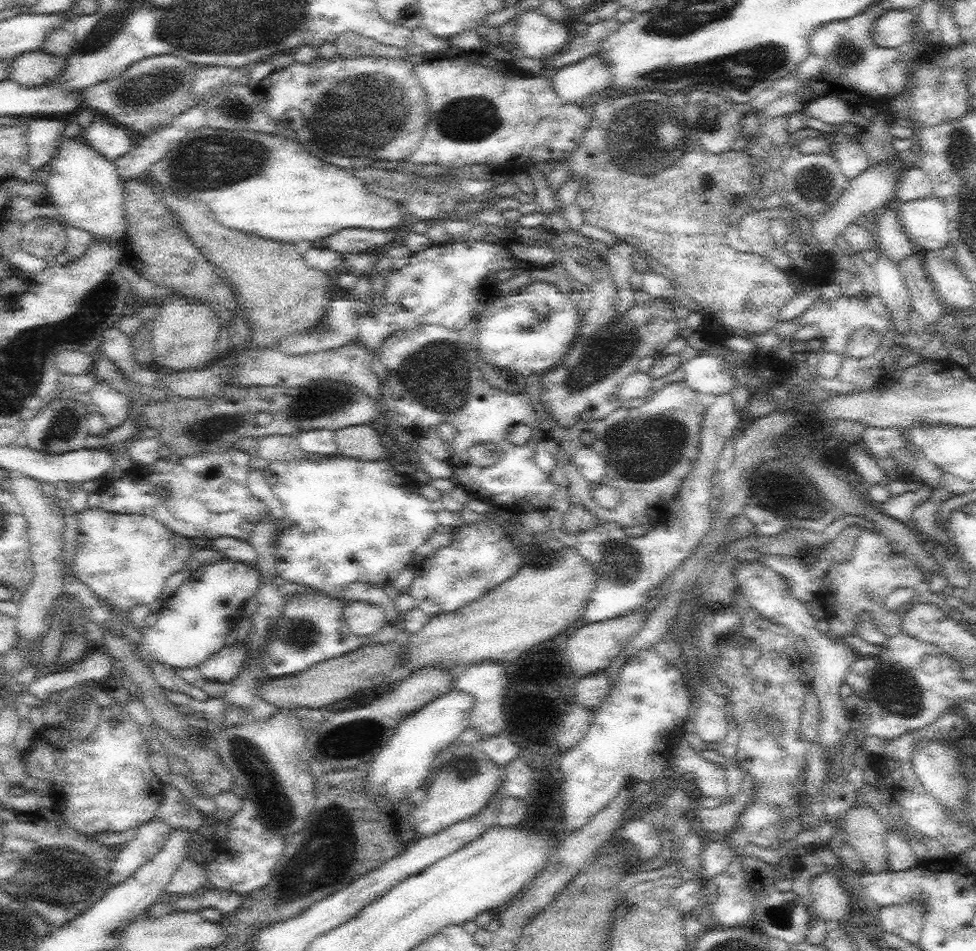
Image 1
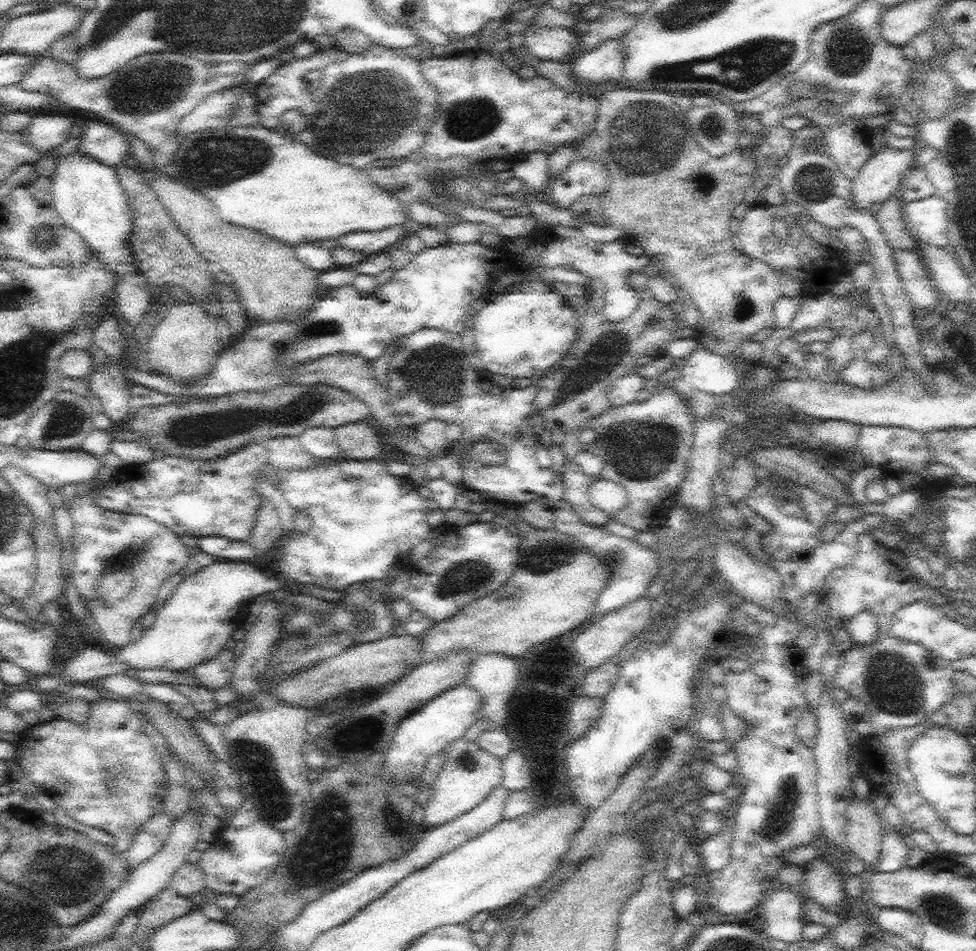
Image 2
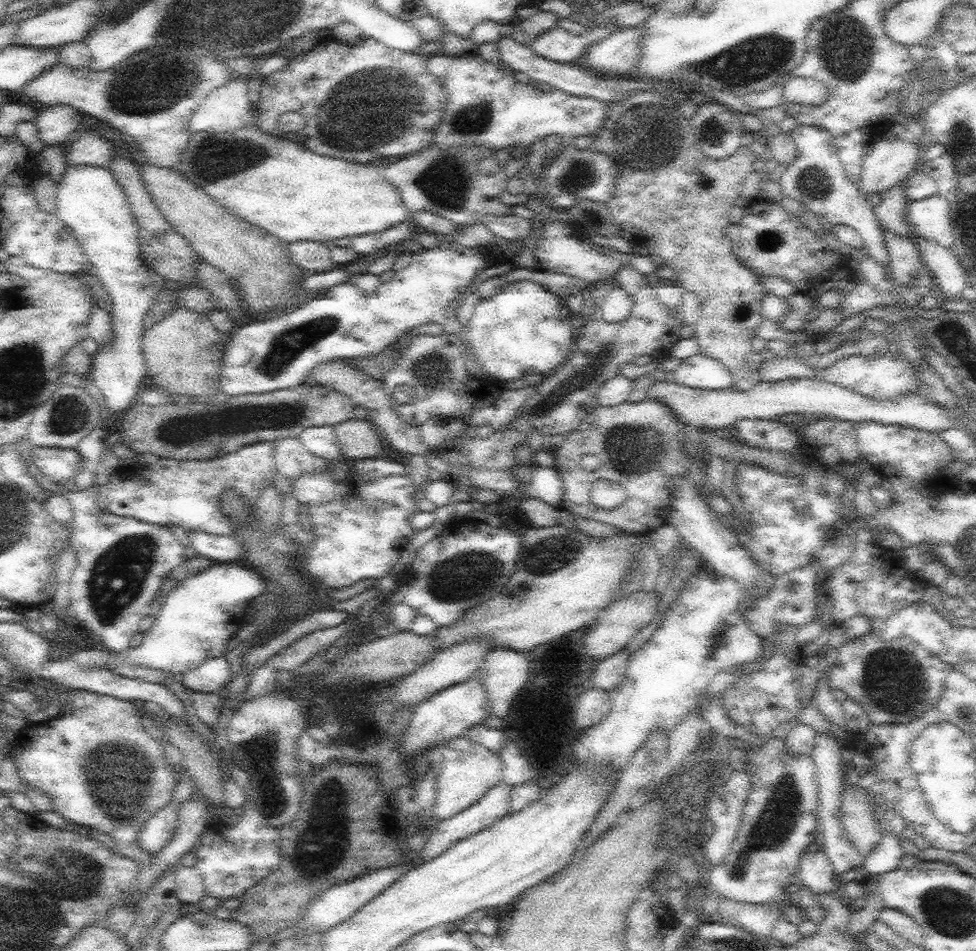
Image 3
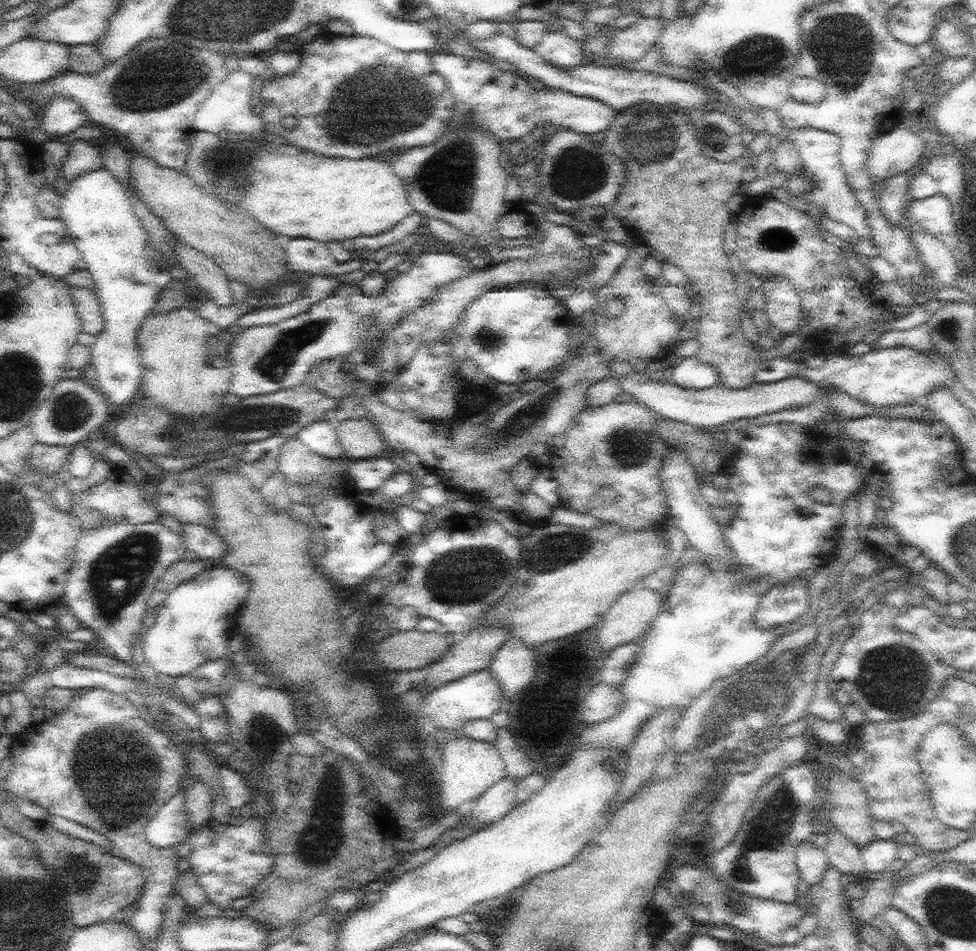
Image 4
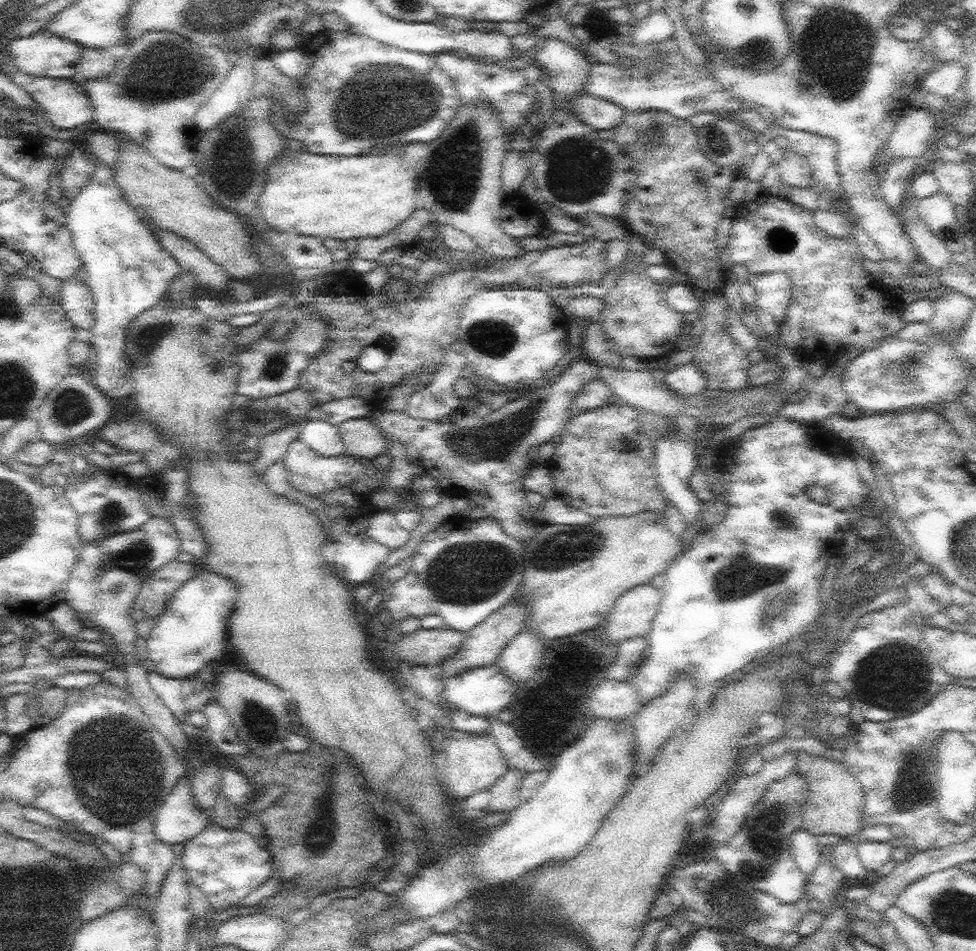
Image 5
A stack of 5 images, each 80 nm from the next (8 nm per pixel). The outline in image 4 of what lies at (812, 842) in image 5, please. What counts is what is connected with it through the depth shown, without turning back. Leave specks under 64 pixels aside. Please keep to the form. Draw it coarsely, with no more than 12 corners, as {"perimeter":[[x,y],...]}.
{"perimeter":[[810,841],[798,846],[797,868],[810,887],[830,868],[825,850]]}

